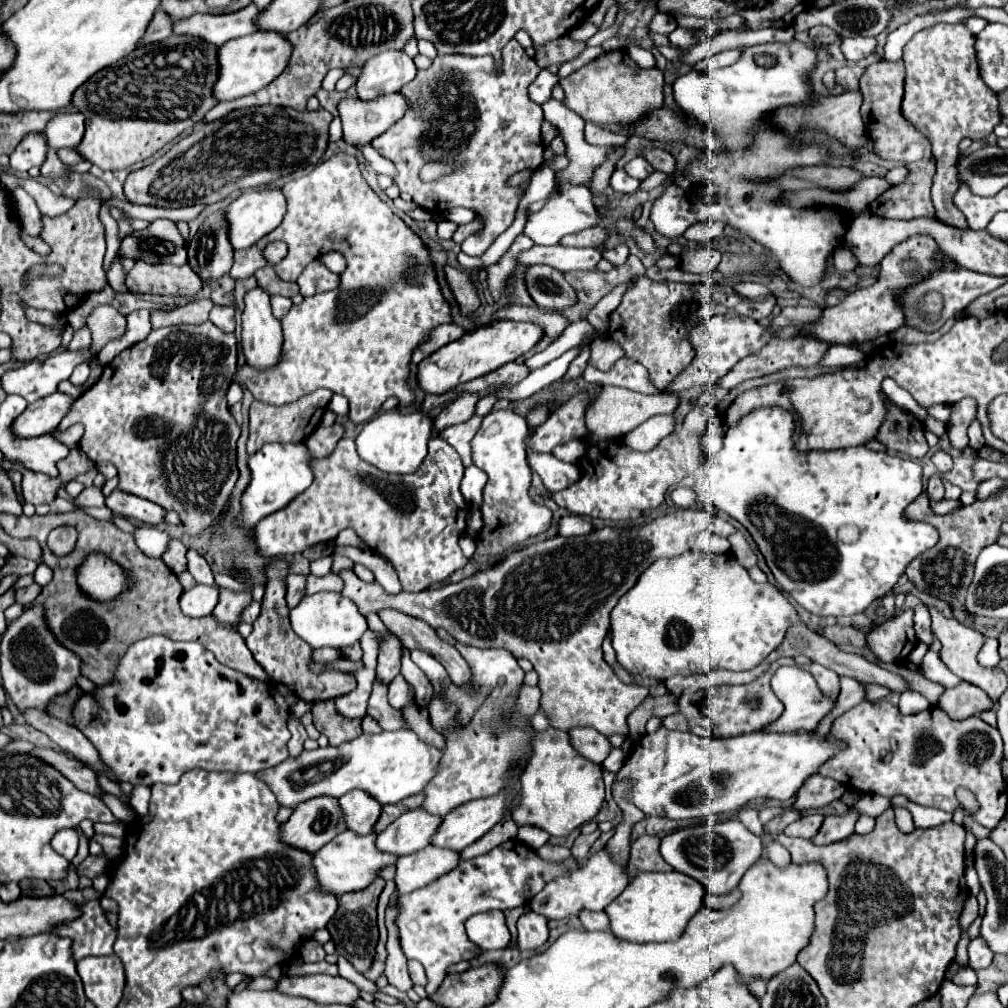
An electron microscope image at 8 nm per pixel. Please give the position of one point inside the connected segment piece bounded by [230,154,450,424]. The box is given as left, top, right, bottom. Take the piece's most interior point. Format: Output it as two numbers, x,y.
357,340

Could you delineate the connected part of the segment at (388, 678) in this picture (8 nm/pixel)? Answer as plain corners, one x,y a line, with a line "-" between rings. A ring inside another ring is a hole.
390,636
380,648
376,678
384,686
388,686
398,674
400,674
400,640
396,636

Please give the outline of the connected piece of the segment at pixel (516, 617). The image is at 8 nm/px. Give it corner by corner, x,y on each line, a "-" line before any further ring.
674,510
672,514
664,514
656,520
650,520
646,522
644,526
630,526
630,528
610,528
610,526
604,526
604,528
596,528
592,530
590,534
586,536
570,536
570,538
564,538
564,536
554,536
554,538
546,538
546,540
540,540
538,544
530,544
526,548
520,548
512,554
508,554
500,564
484,570
484,572
476,572
472,574
470,578
464,578
456,584
446,584
446,586
440,586
440,588
432,588
432,590
422,590
422,592
400,592
396,596
390,596
386,594
380,584
366,584
362,582
352,570
342,570
340,576
344,580
344,590
342,594
348,596
356,606
358,610
366,616
370,612
376,612
376,610
382,610
382,608
396,608
408,616
414,616
414,618
420,618
424,622
428,622
432,628
444,628
448,634
452,634
458,642
462,644
470,644
470,646
478,646
478,648
506,648
508,652
512,652
516,658
528,658
532,664
534,664
534,670
538,672
540,680
538,680
538,688
542,690
542,704
540,704
540,710
548,716
550,720
550,726
552,728
558,728
558,730
570,730
570,728
576,728
576,726
590,726
590,728
596,728
598,732
602,732
604,736
612,736
612,734
628,734
628,726
626,726
626,716
636,708
640,706
646,698
648,698
648,688
642,688
642,686
634,686
634,684
624,684
618,674
614,672
614,668
604,660
604,654
602,654
602,640
608,636
610,632
610,612
612,608
616,606
616,602
620,600
622,594
626,594
634,584
636,580
640,578
640,574
652,564
656,562
658,558
672,558
672,556
678,556
682,552
686,552
686,542
690,540
690,536
702,532
702,530
708,530
708,532
714,532
722,538
728,538
730,534
736,532
736,528
732,524
728,524
726,520
722,518
716,518
704,510

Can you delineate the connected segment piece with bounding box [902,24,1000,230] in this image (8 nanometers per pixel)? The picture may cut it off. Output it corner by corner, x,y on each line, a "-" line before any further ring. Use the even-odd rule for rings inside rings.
936,24
920,30
904,46
904,116
928,136
932,142
932,154
936,158
936,176
932,186
932,202
936,218
954,228
968,228
964,214
952,204
952,196
958,186
956,160
958,144
962,138
984,140
1000,124
1000,110
996,92
992,92
978,72
978,60
974,50
974,34
962,24

